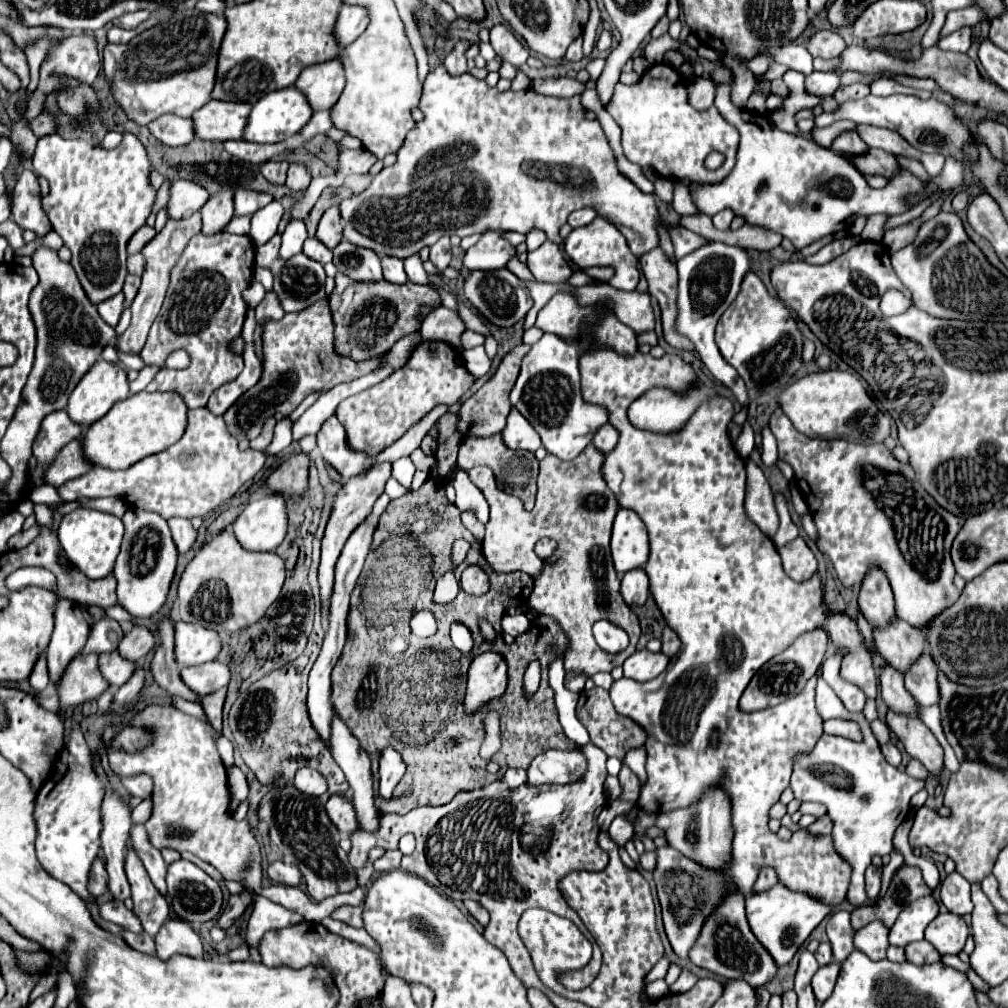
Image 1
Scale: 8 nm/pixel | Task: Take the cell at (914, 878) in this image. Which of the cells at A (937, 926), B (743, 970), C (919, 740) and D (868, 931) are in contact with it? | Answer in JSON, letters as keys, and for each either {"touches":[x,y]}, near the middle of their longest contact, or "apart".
{"A":"apart","B":"apart","C":"apart","D":{"touches":[874,920]}}

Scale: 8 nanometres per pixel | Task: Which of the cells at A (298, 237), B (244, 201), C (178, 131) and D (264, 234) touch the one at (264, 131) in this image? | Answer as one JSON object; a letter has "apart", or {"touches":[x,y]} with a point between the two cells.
{"A":"apart","B":"apart","C":"apart","D":"apart"}

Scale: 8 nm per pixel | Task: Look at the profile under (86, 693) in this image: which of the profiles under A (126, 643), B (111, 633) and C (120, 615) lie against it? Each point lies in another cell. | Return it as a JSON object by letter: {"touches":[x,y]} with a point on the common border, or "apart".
{"A":"apart","B":{"touches":[89,652]},"C":"apart"}

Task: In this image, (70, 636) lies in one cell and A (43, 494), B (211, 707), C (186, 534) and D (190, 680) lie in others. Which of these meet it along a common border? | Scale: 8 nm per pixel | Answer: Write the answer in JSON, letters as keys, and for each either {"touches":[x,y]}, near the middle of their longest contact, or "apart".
{"A":"apart","B":"apart","C":"apart","D":"apart"}

